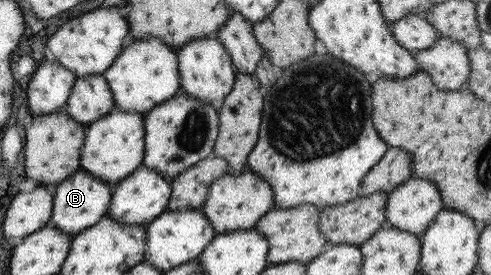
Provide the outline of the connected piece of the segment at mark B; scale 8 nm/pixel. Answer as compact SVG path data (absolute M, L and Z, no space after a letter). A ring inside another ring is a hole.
M77 169L69 177L52 187L52 191L52 213L47 226L53 226L72 237L95 225L107 214L112 186L85 170Z

